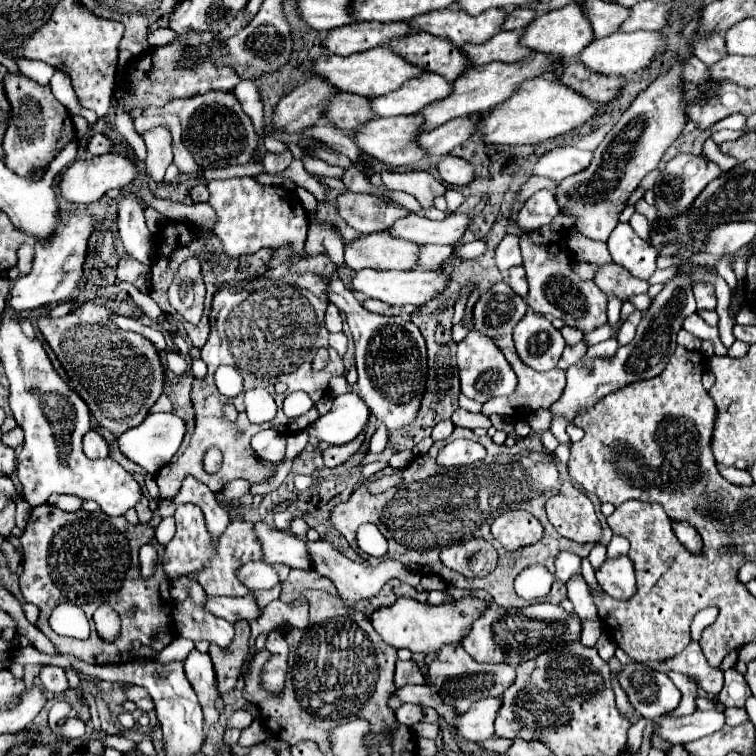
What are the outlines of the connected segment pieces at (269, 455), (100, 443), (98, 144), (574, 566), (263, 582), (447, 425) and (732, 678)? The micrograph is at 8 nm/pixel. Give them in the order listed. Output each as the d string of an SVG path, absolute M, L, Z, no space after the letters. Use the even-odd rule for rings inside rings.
M262 430L252 438L252 448L262 460L278 462L284 458L286 438L274 430Z
M92 430L84 436L84 454L88 458L106 458L108 456L108 444L96 430Z
M94 134L90 140L90 152L92 154L110 154L112 152L112 140L104 134Z
M560 552L556 556L556 572L554 572L556 580L566 582L570 576L574 576L578 572L580 572L580 558L576 554L572 554L572 552Z
M246 562L236 570L236 578L250 590L268 590L276 586L278 574L272 566L262 562Z
M442 420L438 422L438 426L434 426L432 430L432 440L448 440L452 436L452 430L454 430L454 424L452 420Z
M734 669L722 671L724 686L718 695L718 701L726 708L743 708L747 699L752 696L751 690L742 675Z

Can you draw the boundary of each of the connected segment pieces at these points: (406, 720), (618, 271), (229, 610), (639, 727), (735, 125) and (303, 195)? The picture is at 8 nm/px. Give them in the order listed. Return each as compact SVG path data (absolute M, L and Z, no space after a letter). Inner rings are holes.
M402 704L398 710L396 710L396 718L400 724L406 724L408 728L412 728L414 724L418 724L422 720L422 708L416 706L416 704Z
M592 264L596 268L594 282L608 294L616 294L622 302L626 302L632 294L644 294L648 292L648 282L634 278L628 270L624 270L618 264Z
M210 596L206 598L204 608L210 614L228 620L230 624L234 624L236 620L252 620L252 618L258 618L258 614L262 614L260 606L254 602L252 596L242 596L242 598Z
M641 719L635 726L633 730L628 730L627 738L627 751L630 753L636 753L641 746L643 731L646 726L646 719Z
M732 114L732 116L728 116L726 120L720 120L720 122L714 126L714 130L720 130L720 128L742 130L744 126L746 126L746 116L742 116L742 114Z
M297 187L295 192L296 196L298 196L298 200L302 202L306 211L315 210L317 208L317 200L313 194L302 187Z

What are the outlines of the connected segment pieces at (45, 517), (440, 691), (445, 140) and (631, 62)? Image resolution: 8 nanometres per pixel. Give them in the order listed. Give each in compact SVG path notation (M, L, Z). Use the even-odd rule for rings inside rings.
M42 504L32 508L28 516L28 524L22 542L22 574L20 574L20 590L26 602L40 608L40 616L36 620L36 628L44 632L54 644L58 654L72 654L90 664L122 664L130 660L130 644L132 640L142 642L144 646L160 652L166 646L166 640L156 642L156 634L162 630L172 630L172 598L170 598L170 580L160 574L150 578L142 578L138 550L142 544L156 544L154 528L150 524L132 526L124 516L112 518L98 512L64 512L56 506ZM72 602L80 606L90 620L92 632L88 640L64 638L58 636L50 624L50 612L62 604ZM108 604L124 616L120 620L120 634L114 642L108 642L98 636L92 614L98 606ZM136 606L134 616L130 616L130 608Z
M444 644L434 660L428 664L428 684L430 688L444 700L444 704L452 706L458 714L466 712L474 702L488 698L488 696L502 696L504 688L510 686L516 678L516 672L510 664L486 664L486 662L476 662L462 644Z
M478 114L474 116L464 116L464 118L454 118L430 132L422 132L416 140L416 144L424 150L426 156L430 158L440 158L446 156L448 152L452 152L454 146L466 142L472 134L474 122L476 122Z
M614 32L606 38L600 40L592 40L580 54L578 54L578 62L584 64L588 70L602 74L602 76L630 76L636 70L642 70L646 66L650 66L650 62L654 60L654 56L658 52L664 50L664 40L660 32L632 32L632 34L622 34L622 32Z

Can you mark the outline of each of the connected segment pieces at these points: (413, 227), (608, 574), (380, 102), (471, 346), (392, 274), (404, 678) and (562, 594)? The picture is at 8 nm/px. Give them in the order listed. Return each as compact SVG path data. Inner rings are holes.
M410 214L406 218L396 220L390 226L390 236L392 238L402 238L414 244L454 244L456 240L462 238L470 224L468 216L462 214L450 214L442 222L428 220L418 214Z
M628 556L606 558L604 564L596 570L596 580L600 588L616 600L628 600L634 594L634 564Z
M422 72L418 78L408 80L402 88L384 94L372 96L370 110L376 116L400 116L400 114L416 114L430 100L438 100L450 92L450 82L434 72Z
M472 330L462 342L458 342L458 368L460 368L460 382L462 392L466 396L474 396L476 402L488 402L496 396L510 396L516 390L516 374L508 360L504 358L502 350L494 344L494 340L478 330Z
M364 268L364 270L354 272L352 288L356 292L362 292L368 298L376 298L376 300L382 300L386 304L400 304L400 306L402 304L414 304L414 306L422 306L422 304L426 304L428 300L432 300L434 296L438 296L444 290L444 274L440 270L428 272L428 270L418 270L418 268L402 270L402 272L396 272L396 270L378 272L378 270Z
M398 660L396 662L396 672L394 672L396 688L406 686L406 684L424 684L424 682L426 682L426 678L422 676L420 668L412 660L408 660L408 662Z
M554 582L554 584L552 584L550 594L548 594L548 596L544 596L544 598L542 598L542 602L560 604L564 598L566 598L566 588L564 588L564 584L562 584L562 582Z

